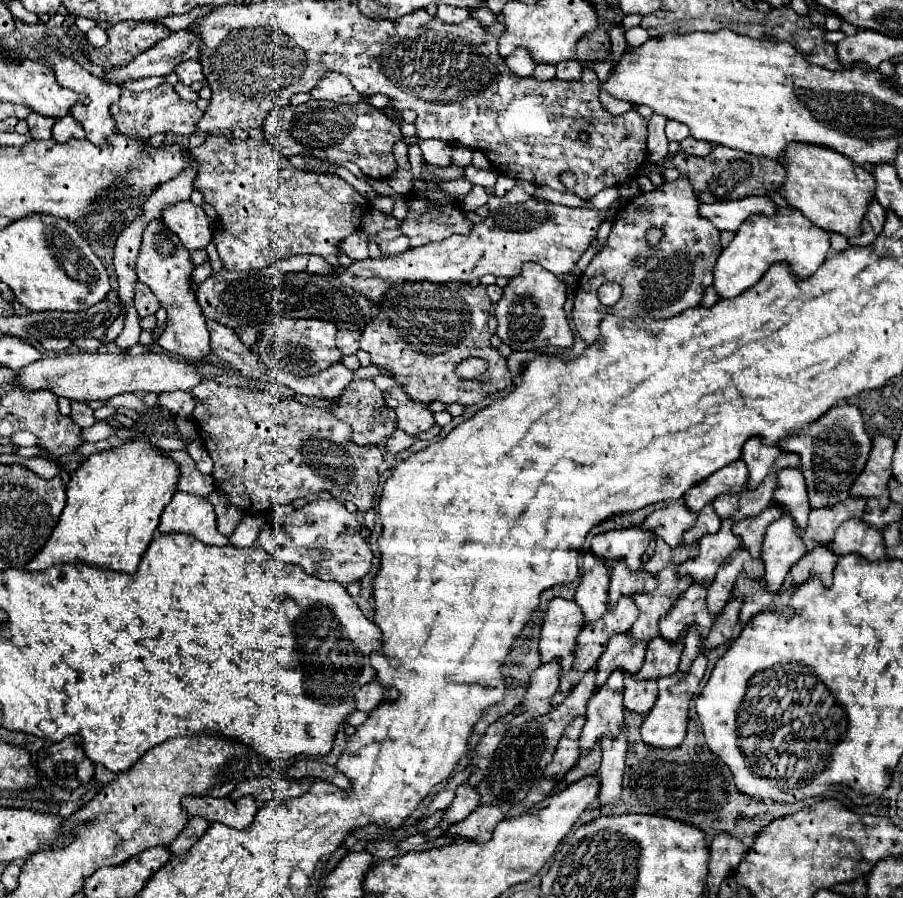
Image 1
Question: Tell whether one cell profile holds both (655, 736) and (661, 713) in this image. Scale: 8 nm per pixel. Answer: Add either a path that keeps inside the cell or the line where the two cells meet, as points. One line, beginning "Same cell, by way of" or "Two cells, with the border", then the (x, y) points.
Same cell, by way of (658, 734)

